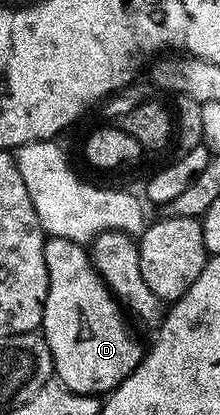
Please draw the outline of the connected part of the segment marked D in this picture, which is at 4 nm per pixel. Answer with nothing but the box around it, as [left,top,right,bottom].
[40,236,144,396]

